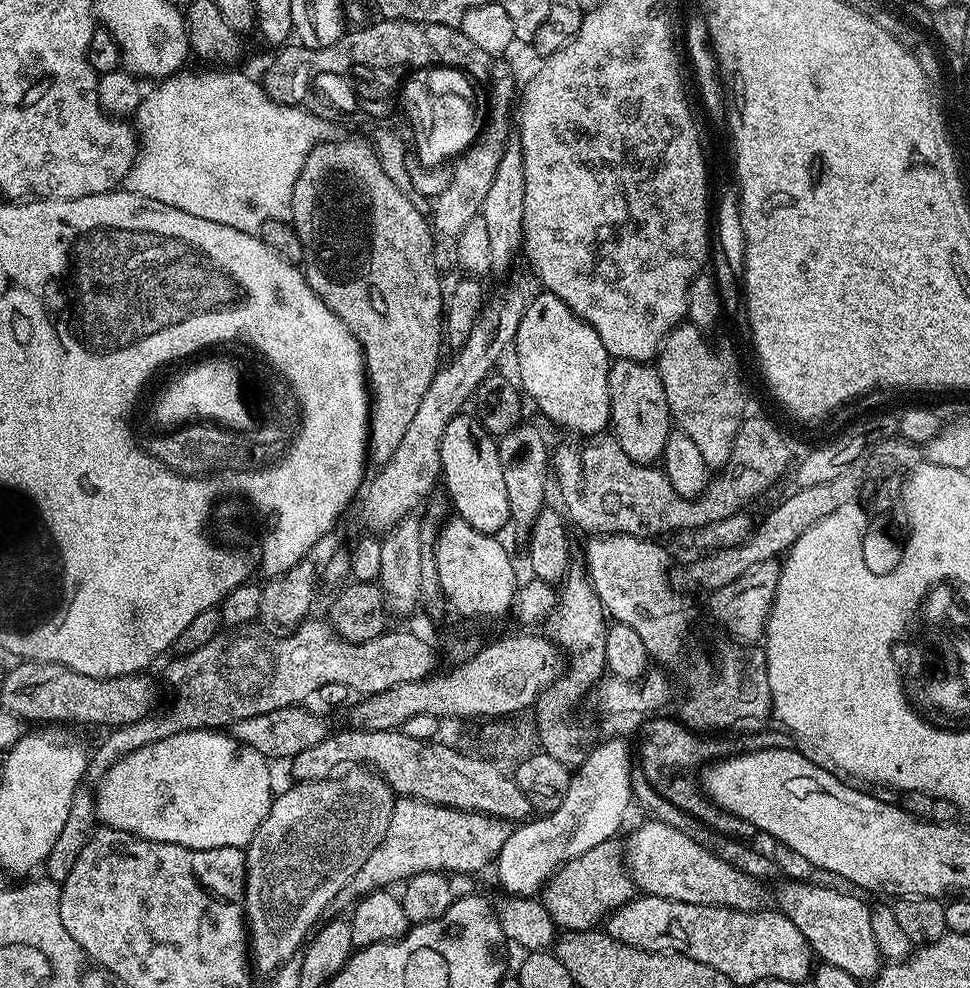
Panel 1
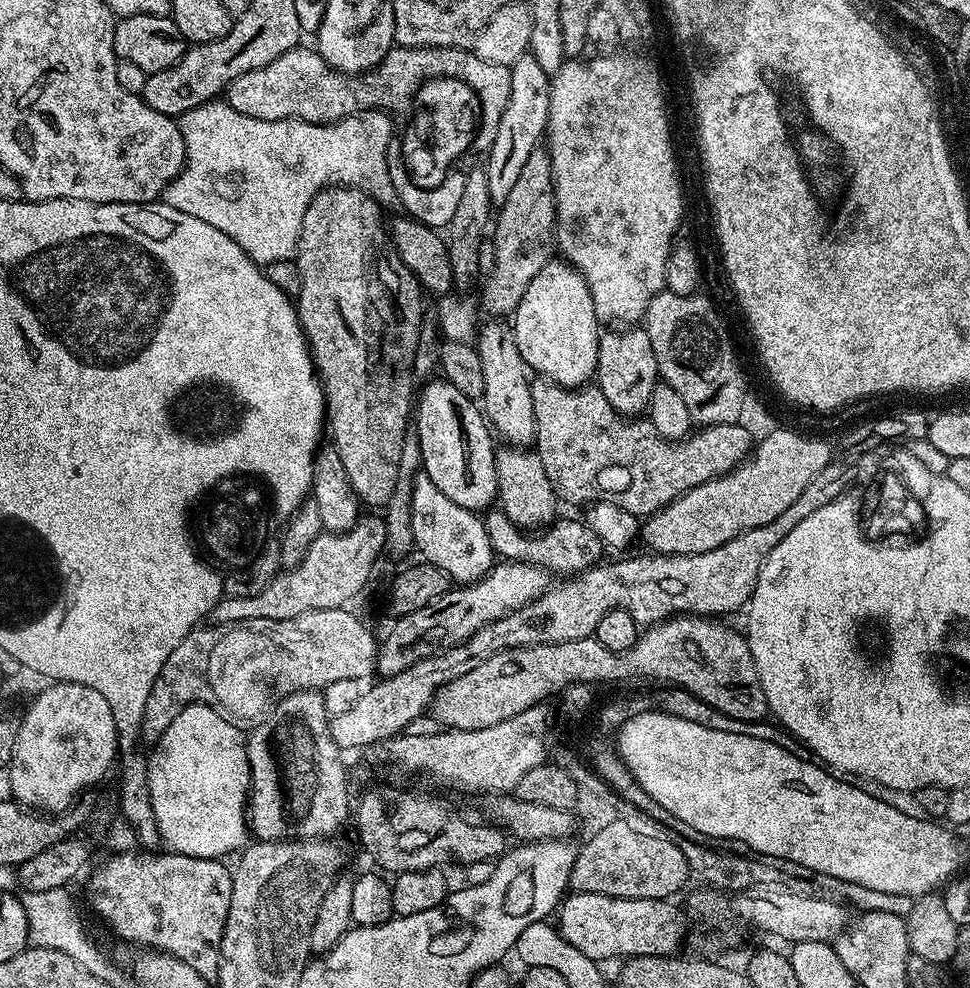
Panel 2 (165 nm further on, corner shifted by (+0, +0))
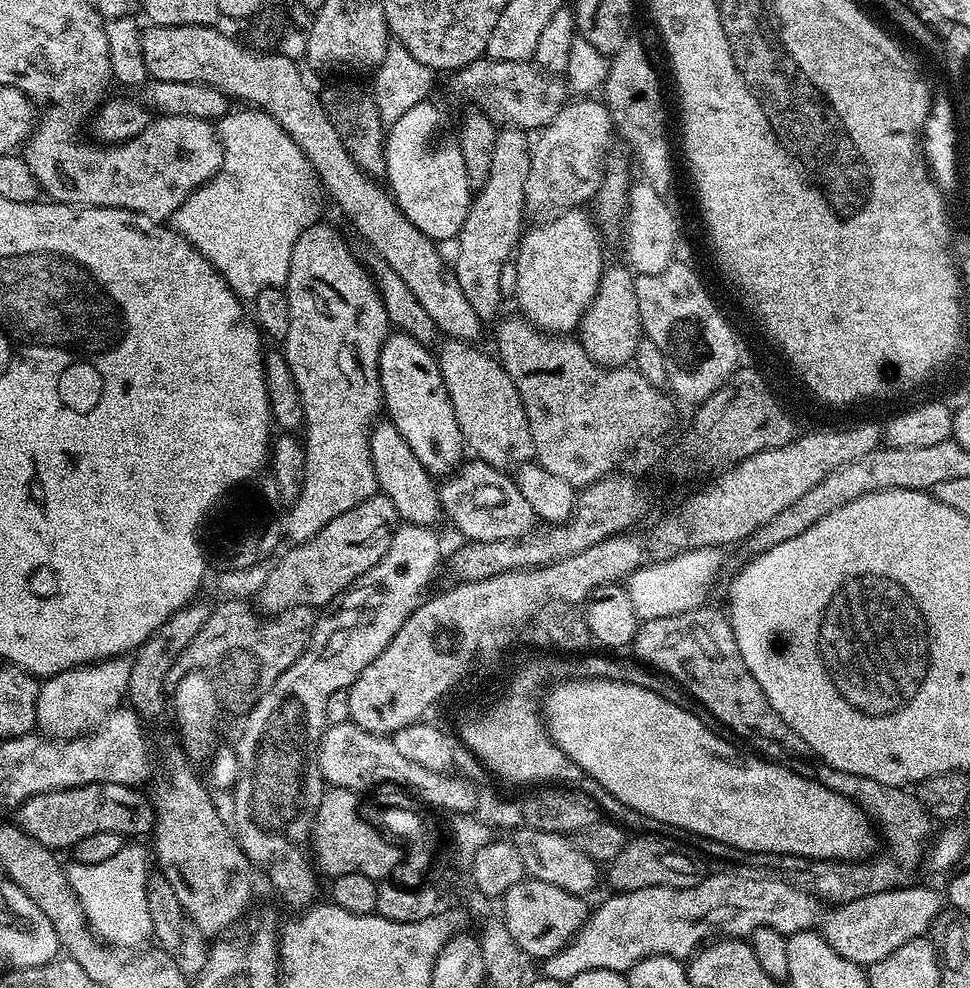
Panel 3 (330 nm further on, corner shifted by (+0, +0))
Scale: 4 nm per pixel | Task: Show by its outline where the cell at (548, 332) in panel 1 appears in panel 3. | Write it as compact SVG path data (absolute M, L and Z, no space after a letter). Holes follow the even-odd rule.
M579 207L560 210L545 219L545 224L529 227L520 237L514 253L517 268L514 300L520 303L523 319L542 332L575 333L600 285L600 275L606 267L604 252L600 249L601 229L589 213L588 216Z

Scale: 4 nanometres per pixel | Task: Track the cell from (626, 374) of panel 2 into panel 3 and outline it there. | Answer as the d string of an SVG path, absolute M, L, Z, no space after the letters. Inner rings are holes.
M627 266L605 267L603 274L600 275L598 290L583 318L580 319L578 329L580 345L601 368L623 368L635 361L638 342L643 336L644 327L638 314L636 276Z

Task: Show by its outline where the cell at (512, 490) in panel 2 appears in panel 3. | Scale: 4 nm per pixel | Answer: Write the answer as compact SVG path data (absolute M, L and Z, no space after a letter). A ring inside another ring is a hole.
M445 339L443 343L438 351L440 373L450 394L450 406L454 406L454 416L458 418L458 430L462 430L471 455L505 470L533 463L536 451L534 438L530 438L530 422L518 386L510 382L510 374L506 374L499 359L462 340Z

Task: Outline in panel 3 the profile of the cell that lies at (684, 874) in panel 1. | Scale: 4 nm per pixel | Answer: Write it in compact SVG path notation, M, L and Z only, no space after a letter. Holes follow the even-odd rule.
M932 886L896 888L858 898L849 904L837 904L827 910L829 912L825 916L823 913L818 924L820 935L838 955L855 964L867 966L894 954L898 946L925 935L942 910L942 896Z

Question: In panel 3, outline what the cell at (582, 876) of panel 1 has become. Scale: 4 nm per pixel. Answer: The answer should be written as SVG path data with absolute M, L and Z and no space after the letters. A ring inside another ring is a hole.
M636 836L625 843L624 849L615 856L607 865L608 868L608 884L612 887L613 893L617 892L633 892L634 890L642 890L650 886L664 886L666 888L693 888L694 885L700 883L704 879L705 869L700 869L700 860L688 848L683 848L680 844L675 844L672 840L667 840L664 836Z

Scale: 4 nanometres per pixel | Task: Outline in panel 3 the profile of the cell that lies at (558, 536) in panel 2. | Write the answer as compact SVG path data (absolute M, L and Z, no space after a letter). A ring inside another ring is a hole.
M469 459L460 465L451 476L439 485L440 506L445 517L452 519L452 524L464 535L465 541L481 540L482 542L498 542L499 540L517 540L533 531L538 517L536 511L522 498L522 490L518 490L515 479L505 469L490 466L484 460Z

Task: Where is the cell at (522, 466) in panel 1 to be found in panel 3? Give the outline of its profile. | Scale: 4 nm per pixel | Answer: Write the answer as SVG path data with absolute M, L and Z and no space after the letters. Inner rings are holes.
M511 126L501 127L497 131L494 159L490 161L490 174L486 174L486 182L471 197L466 222L462 222L462 230L454 244L454 271L458 278L458 286L462 286L462 294L466 294L474 314L478 314L482 322L492 319L495 321L501 315L501 269L504 263L513 259L522 229L525 227L525 185L530 171L532 149L529 138L527 140L524 136L527 135L521 129Z

